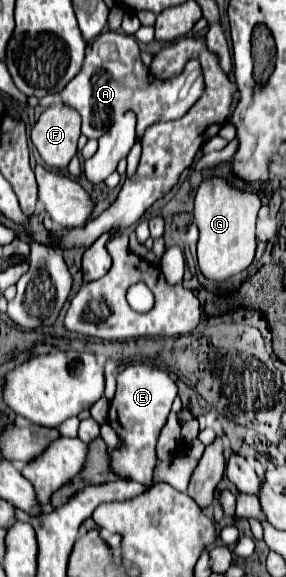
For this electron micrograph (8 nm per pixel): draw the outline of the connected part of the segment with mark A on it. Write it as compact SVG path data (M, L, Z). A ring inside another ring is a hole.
M107 31L99 35L87 49L83 69L77 77L61 91L61 101L75 109L81 119L81 133L87 139L99 139L103 133L109 131L113 121L127 109L133 109L136 114L136 137L143 137L145 129L155 121L171 121L183 117L191 105L203 93L203 75L201 65L197 61L189 61L185 71L179 77L169 81L155 81L149 75L149 69L143 67L139 57L139 45L131 35ZM135 47L137 47L137 61L135 61Z

